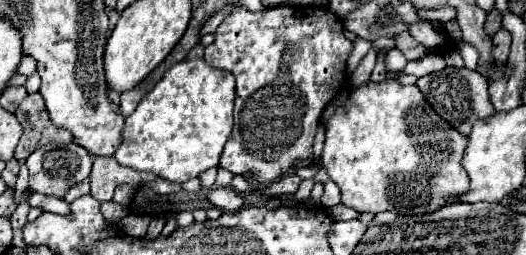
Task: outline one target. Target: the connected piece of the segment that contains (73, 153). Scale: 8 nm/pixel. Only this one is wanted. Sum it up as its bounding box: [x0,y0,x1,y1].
[25,143,93,197]

